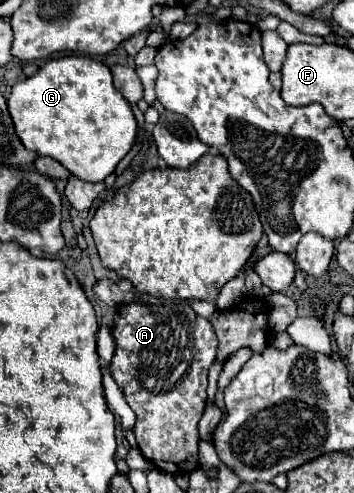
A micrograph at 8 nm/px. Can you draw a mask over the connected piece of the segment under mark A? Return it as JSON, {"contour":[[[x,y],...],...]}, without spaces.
{"contour":[[[186,300],[164,306],[124,304],[116,310],[112,336],[116,342],[116,352],[110,362],[110,374],[122,388],[128,406],[136,412],[134,434],[142,456],[168,474],[194,472],[198,468],[198,422],[206,408],[208,368],[214,362],[218,350],[218,338],[210,328],[210,322],[200,318]]]}

